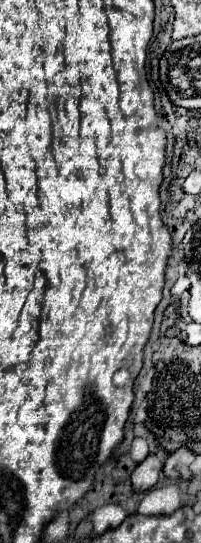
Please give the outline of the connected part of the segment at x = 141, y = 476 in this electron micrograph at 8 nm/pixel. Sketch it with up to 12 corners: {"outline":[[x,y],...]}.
{"outline":[[147,456],[131,474],[133,490],[147,492],[159,480],[163,460]]}

